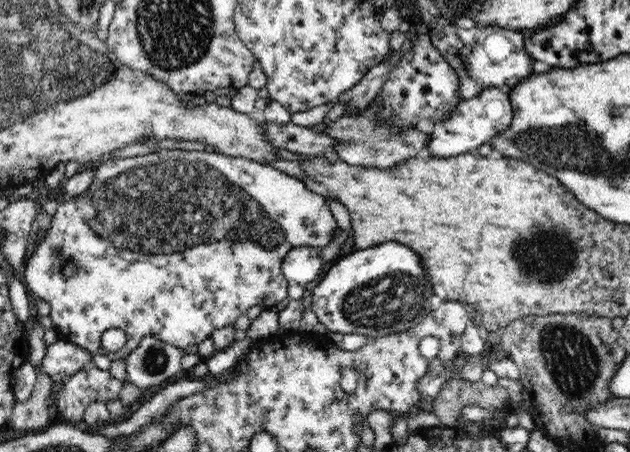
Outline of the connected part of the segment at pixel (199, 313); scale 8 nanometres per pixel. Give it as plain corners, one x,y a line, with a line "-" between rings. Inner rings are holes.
160,149
145,155
126,158
108,156
97,163
94,169
94,177
87,190
79,196
70,197
59,205
59,212
54,214
49,230
37,240
39,246
28,259
21,279
27,284
27,288
33,291
33,294
51,306
48,316
52,318
53,327
59,330
61,340
76,344
91,353
107,355
112,361
125,359
146,336
155,336
183,350
191,344
198,345
202,340
209,338
217,328
233,326
237,318
252,306
260,306
262,309
273,308
288,296
288,280
282,273
283,259
288,252
299,246
309,246
320,251
335,238
333,228
337,228
337,222
333,219
333,214
327,205
327,197
319,194
314,187
308,188
301,179
251,159
223,156
221,153
207,151
-
58,247
63,251
62,259
54,254
-
70,260
75,263
75,272
73,276
64,278
62,268
64,262
-
109,328
121,328
127,334
125,346
117,352
107,352
99,342
99,336

